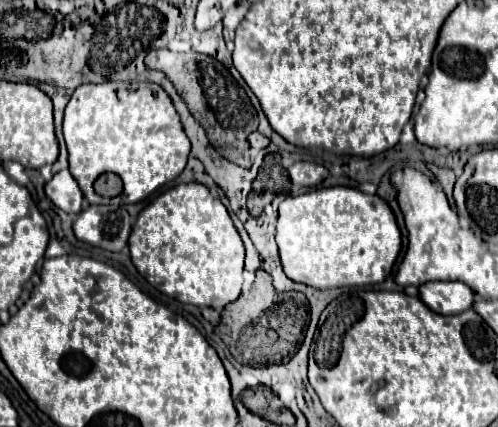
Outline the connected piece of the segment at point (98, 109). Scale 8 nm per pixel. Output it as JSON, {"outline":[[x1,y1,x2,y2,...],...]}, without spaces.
{"outline":[[104,82,104,84,84,84,80,86,66,110,64,110,64,140,66,140,66,146,68,146,68,162,70,162,70,174,76,178,84,198,88,204,134,204,134,202,140,202,144,198,148,198,150,194,154,194,156,190,160,190,164,184,176,180,184,166,186,166,186,160,188,160,188,152,190,152,190,142,188,142,188,136,184,134,184,126,180,122,180,116,176,114,176,108,172,106,172,100,168,98,166,90,154,82]]}

